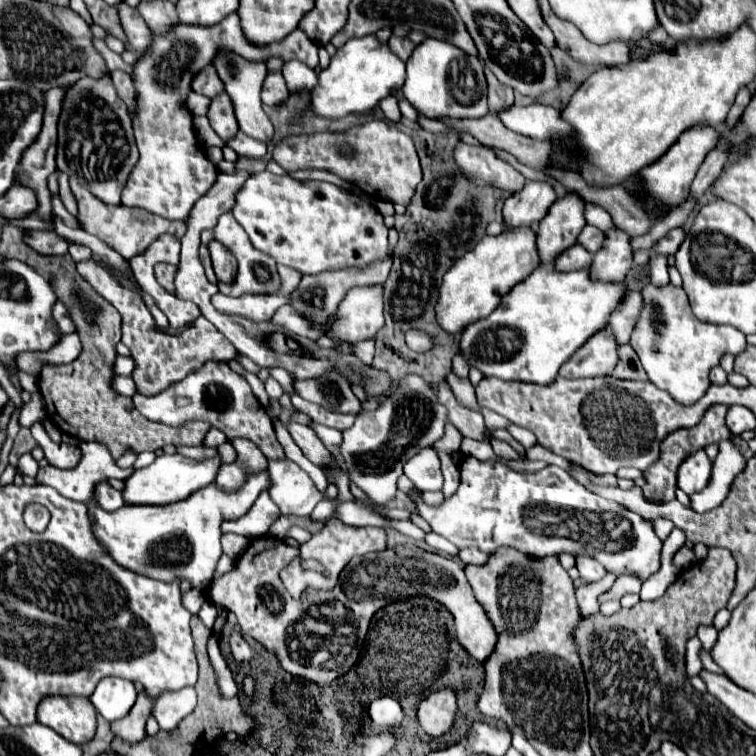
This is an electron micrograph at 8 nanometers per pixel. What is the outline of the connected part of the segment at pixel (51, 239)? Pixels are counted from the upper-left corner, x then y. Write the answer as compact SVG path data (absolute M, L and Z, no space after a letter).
M32 231L24 237L24 241L30 245L30 249L42 255L64 255L68 249L68 243L54 231Z

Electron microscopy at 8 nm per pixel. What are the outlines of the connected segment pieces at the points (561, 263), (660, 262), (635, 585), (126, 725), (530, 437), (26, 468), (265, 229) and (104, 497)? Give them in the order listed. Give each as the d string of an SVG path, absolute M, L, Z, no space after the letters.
M576 243L574 247L570 247L564 253L560 253L554 259L552 267L558 269L558 271L562 271L562 273L566 273L566 271L580 271L580 269L588 267L590 261L592 261L592 255L582 245Z
M654 255L650 259L650 283L662 287L662 285L668 285L668 263L666 263L666 257L664 255Z
M624 573L616 579L614 587L599 597L599 603L602 604L608 600L620 600L624 593L640 593L640 585L642 581L632 573Z
M146 691L138 693L138 699L136 699L134 707L130 709L130 713L112 723L114 735L118 735L126 741L142 741L146 737L144 725L146 725L146 719L150 717L152 705L154 705L154 699Z
M510 425L508 427L508 433L524 447L524 449L528 449L528 447L532 447L532 445L536 445L536 437L534 437L534 433L530 433L528 429L524 429L524 427L518 427L518 425Z
M30 453L22 455L18 459L18 465L16 465L16 473L20 475L28 475L28 477L36 477L36 471L38 471L38 463L32 459Z
M268 171L252 173L246 185L236 193L236 205L232 209L236 221L246 229L252 245L270 257L276 263L288 265L300 273L322 273L330 269L344 267L364 267L374 261L386 259L388 253L388 229L382 223L382 215L374 209L372 203L338 189L332 183L324 181L298 181L292 177L272 175Z
M102 481L96 486L95 497L105 511L111 512L124 505L122 495L106 481Z

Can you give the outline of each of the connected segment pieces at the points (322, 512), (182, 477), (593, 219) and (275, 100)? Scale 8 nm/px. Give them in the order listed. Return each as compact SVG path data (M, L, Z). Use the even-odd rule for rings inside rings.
M326 499L320 501L320 503L316 505L316 509L310 513L310 519L312 519L312 521L326 521L326 519L334 513L334 509L332 509L334 505L336 505L334 501L326 501Z
M216 453L212 459L188 459L184 455L160 455L156 457L156 461L150 467L138 469L134 471L128 479L126 479L126 489L124 489L124 501L128 505L166 505L166 503L174 503L174 501L182 501L186 497L190 497L190 493L210 485L216 479L216 473L222 465L220 455Z
M586 203L586 221L603 232L606 232L606 229L614 228L612 217L606 211L602 211L602 207L590 205L590 203Z
M280 71L276 73L268 73L264 79L264 89L262 89L262 103L270 105L270 107L278 107L280 103L284 103L288 99L288 89L284 83L284 77Z

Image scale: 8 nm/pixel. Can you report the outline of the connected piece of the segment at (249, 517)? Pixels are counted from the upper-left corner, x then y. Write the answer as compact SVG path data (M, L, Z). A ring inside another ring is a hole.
M263 491L254 503L254 507L240 519L232 523L222 523L224 533L238 533L248 539L252 537L262 537L270 531L270 525L280 517L278 505L270 499L268 491Z

